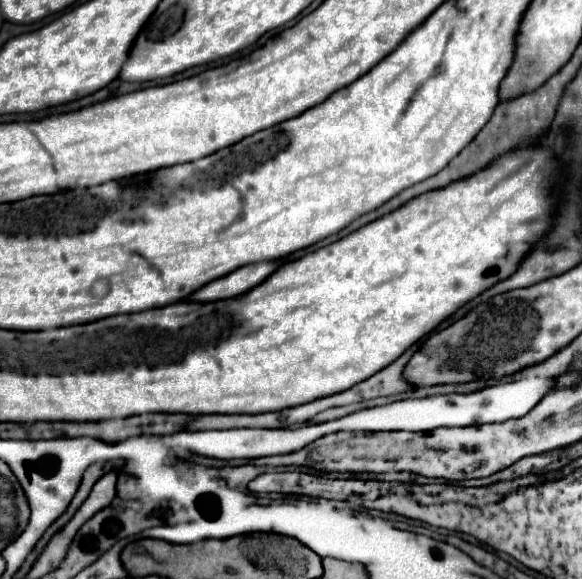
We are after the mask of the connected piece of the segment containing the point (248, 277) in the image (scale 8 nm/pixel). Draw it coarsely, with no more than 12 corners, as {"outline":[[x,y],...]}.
{"outline":[[280,260],[242,266],[194,294],[196,302],[244,294],[278,270]]}

